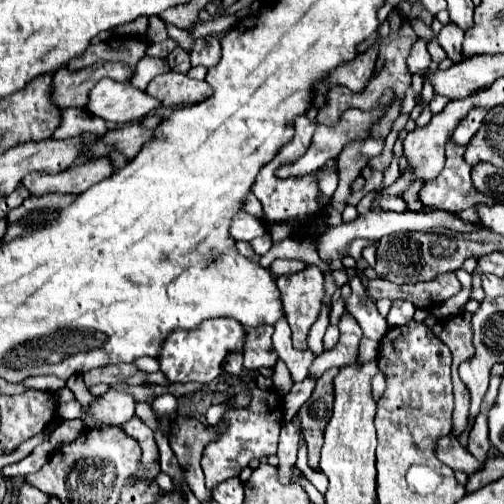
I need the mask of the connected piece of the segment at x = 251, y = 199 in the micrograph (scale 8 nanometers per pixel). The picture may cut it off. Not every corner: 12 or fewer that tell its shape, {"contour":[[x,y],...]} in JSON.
{"contour":[[250,193],[244,209],[250,215],[264,219],[260,201]]}

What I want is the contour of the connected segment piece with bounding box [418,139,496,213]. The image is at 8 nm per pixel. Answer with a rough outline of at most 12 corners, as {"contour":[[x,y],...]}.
{"contour":[[446,143],[446,165],[418,193],[424,207],[460,213],[494,205],[472,185],[466,147]]}

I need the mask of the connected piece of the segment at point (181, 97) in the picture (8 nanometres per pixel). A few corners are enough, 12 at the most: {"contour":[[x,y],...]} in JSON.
{"contour":[[184,73],[154,77],[146,93],[164,107],[206,101],[212,89]]}

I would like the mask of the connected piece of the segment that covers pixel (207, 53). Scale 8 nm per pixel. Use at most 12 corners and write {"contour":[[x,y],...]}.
{"contour":[[214,37],[194,41],[192,67],[214,67],[220,61],[220,41]]}

